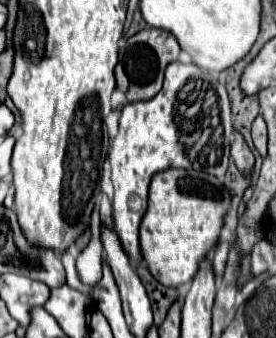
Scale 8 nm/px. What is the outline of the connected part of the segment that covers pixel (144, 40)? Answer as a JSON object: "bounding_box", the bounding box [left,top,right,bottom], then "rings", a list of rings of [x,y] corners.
{"bounding_box":[115,28,179,102],"rings":[[[159,28],[139,30],[137,34],[133,34],[125,42],[125,48],[119,54],[119,64],[115,66],[117,88],[127,94],[129,102],[153,98],[161,90],[167,64],[175,62],[177,56],[179,56],[179,44],[177,44],[177,38],[171,32],[159,30]]]}

